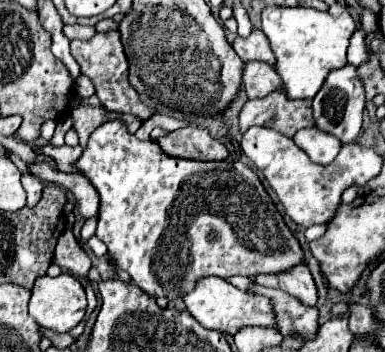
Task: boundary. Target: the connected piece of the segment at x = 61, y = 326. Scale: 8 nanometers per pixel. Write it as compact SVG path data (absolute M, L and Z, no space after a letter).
M68 272L56 278L50 276L36 278L32 288L32 298L30 298L30 316L36 320L38 326L54 332L68 332L78 322L82 322L84 314L86 314L86 292L78 278L74 278Z

